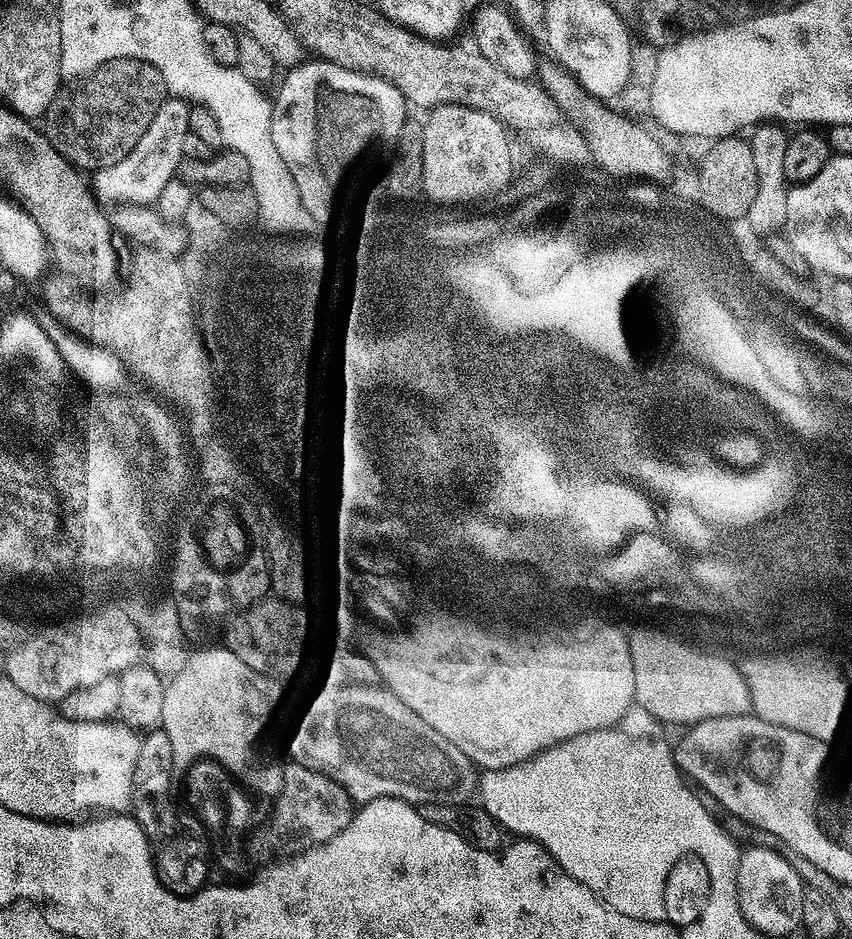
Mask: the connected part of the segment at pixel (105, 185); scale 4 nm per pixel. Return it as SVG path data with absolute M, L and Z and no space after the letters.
M158 118L150 122L150 130L146 130L138 146L126 158L122 158L122 162L95 169L93 176L96 177L93 178L91 187L97 201L104 204L150 204L159 199L168 182L177 179L180 161L184 159L182 142L190 132L190 122L187 118L164 119Z

